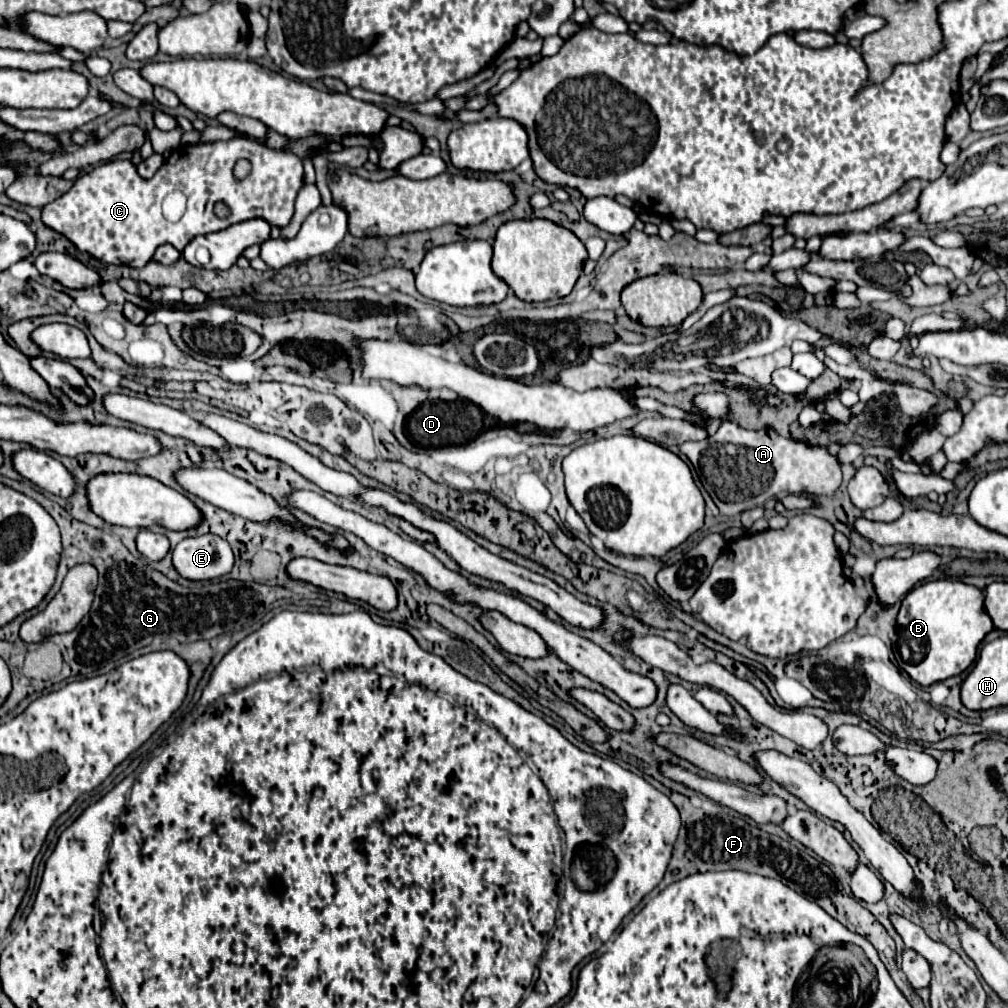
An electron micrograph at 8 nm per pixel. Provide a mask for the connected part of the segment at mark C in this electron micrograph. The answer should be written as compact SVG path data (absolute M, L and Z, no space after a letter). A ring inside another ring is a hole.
M233 137L229 141L177 147L151 179L139 177L131 161L117 159L103 163L77 177L67 193L47 203L41 211L41 221L101 263L121 263L141 269L151 261L159 245L169 243L181 251L197 235L223 231L251 217L263 217L279 227L289 225L295 195L301 187L303 163L297 155L275 151L255 139ZM237 159L249 159L251 163L251 173L243 181L237 181L231 173ZM171 191L181 191L187 197L185 215L177 223L167 221L161 213L163 197ZM215 201L229 205L231 215L227 219L219 219L213 213Z

